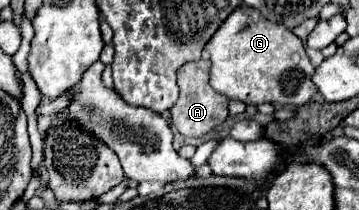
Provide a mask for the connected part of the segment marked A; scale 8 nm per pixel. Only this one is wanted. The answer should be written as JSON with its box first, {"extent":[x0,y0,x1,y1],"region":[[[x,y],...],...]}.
{"extent":[170,58,230,138],"region":[[[202,58],[202,60],[196,60],[196,62],[188,62],[186,66],[182,66],[178,70],[180,98],[170,108],[170,114],[172,114],[172,122],[174,122],[176,130],[182,136],[202,138],[202,136],[212,132],[216,126],[220,126],[228,118],[228,104],[230,104],[230,100],[224,98],[224,94],[212,90],[210,82],[208,82],[210,66],[212,66],[212,62],[208,62],[208,58]]]}

